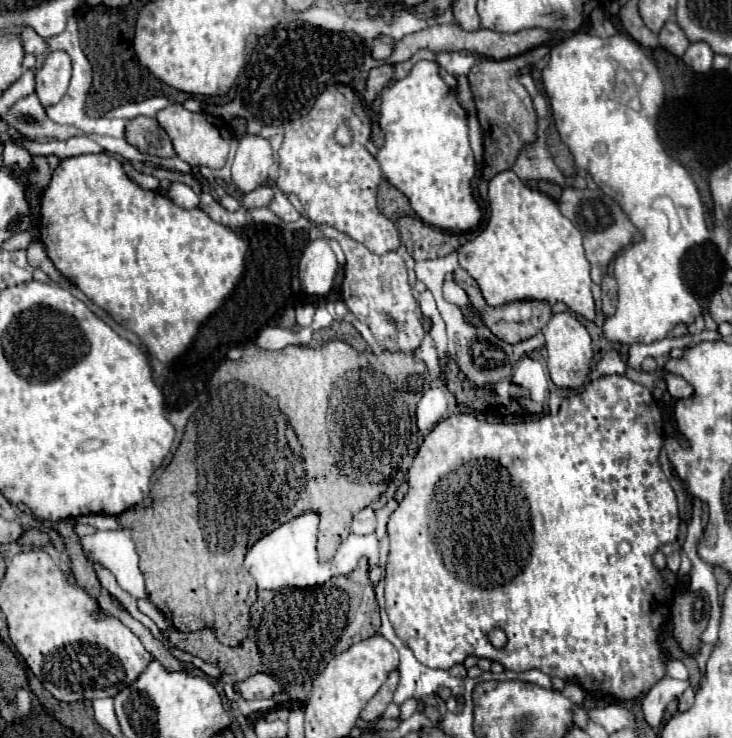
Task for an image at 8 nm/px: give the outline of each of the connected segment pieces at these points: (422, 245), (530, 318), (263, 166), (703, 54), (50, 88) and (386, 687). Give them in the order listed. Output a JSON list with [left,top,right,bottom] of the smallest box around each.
[[397,217,469,261],[455,271,553,343],[233,133,273,193],[683,41,713,73],[35,51,71,105],[359,671,399,721]]

